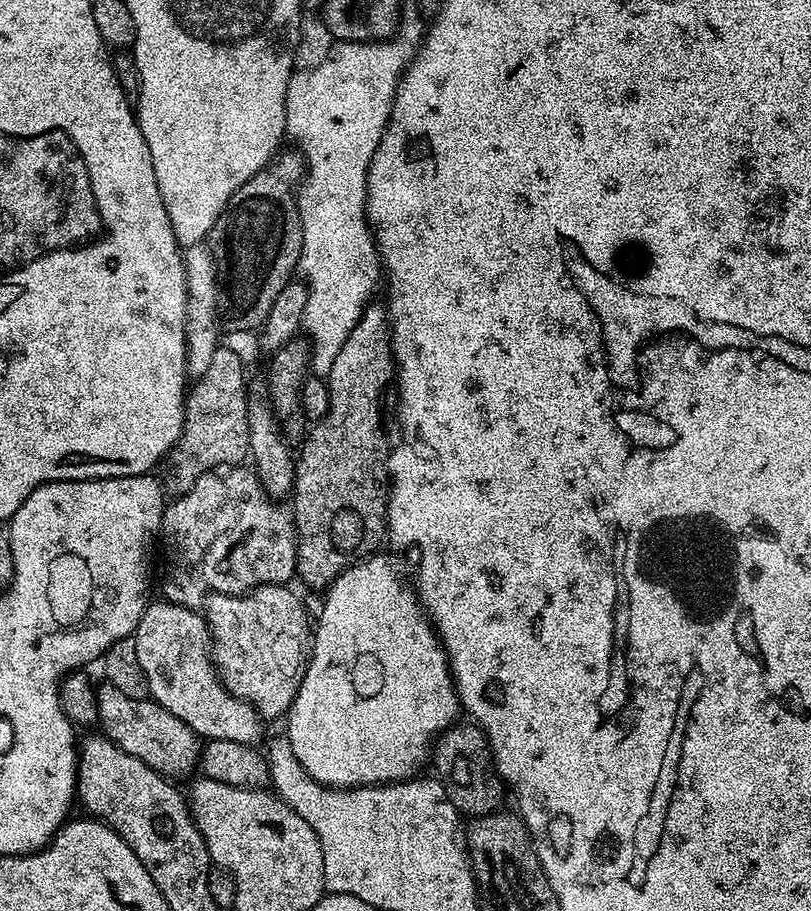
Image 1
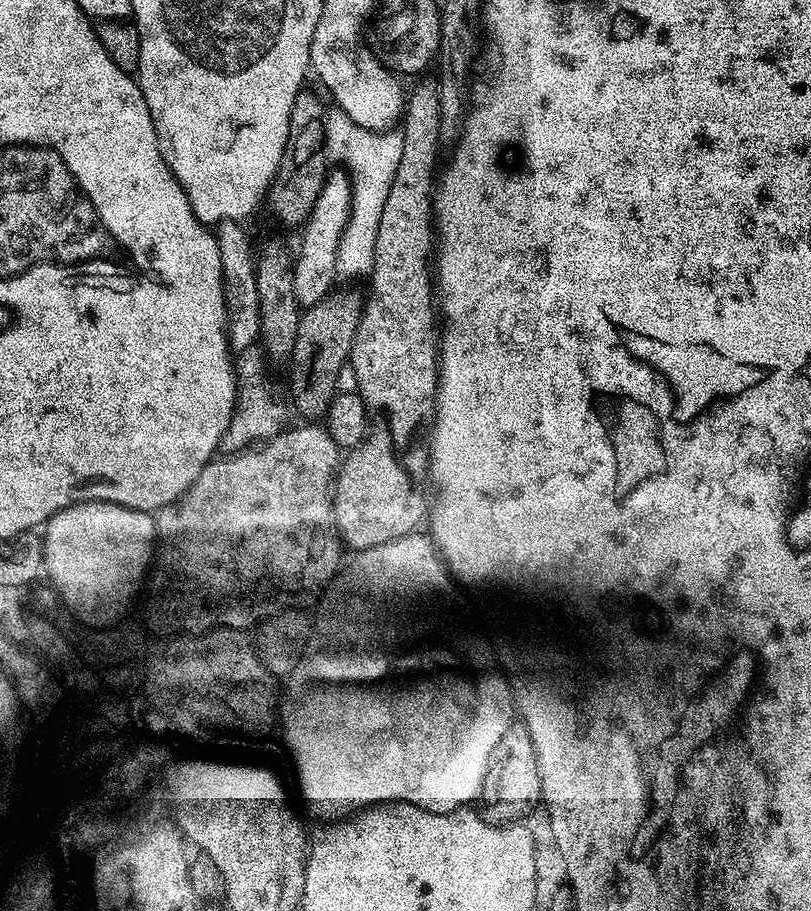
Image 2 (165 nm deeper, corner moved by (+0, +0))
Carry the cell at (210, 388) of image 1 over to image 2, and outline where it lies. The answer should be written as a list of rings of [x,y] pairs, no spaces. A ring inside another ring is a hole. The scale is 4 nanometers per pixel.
[[[259,347],[245,348],[239,353],[235,365],[236,374],[236,410],[228,429],[224,431],[223,447],[229,453],[240,452],[243,448],[251,448],[263,441],[285,431],[284,408],[276,401],[272,388],[268,385],[268,376],[264,373],[266,357]],[[240,356],[240,360],[239,360]],[[228,447],[228,448],[227,448]]]

